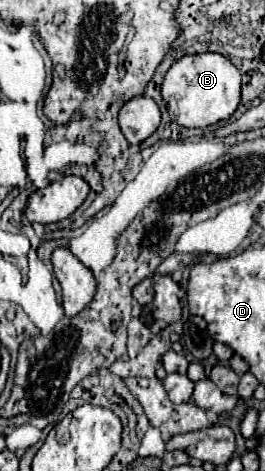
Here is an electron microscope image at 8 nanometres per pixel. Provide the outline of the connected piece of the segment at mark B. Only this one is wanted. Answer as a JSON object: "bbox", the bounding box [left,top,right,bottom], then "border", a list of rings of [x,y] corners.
{"bbox":[162,53,240,127],"border":[[[220,53],[186,55],[178,59],[162,81],[164,101],[174,99],[178,105],[176,123],[182,127],[208,127],[226,121],[240,105],[240,71]]]}

